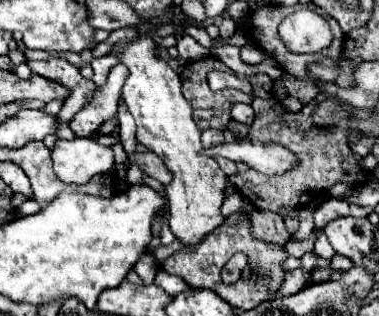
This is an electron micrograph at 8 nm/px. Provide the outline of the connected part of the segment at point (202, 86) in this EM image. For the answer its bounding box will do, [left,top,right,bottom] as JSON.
[181,55,251,131]

